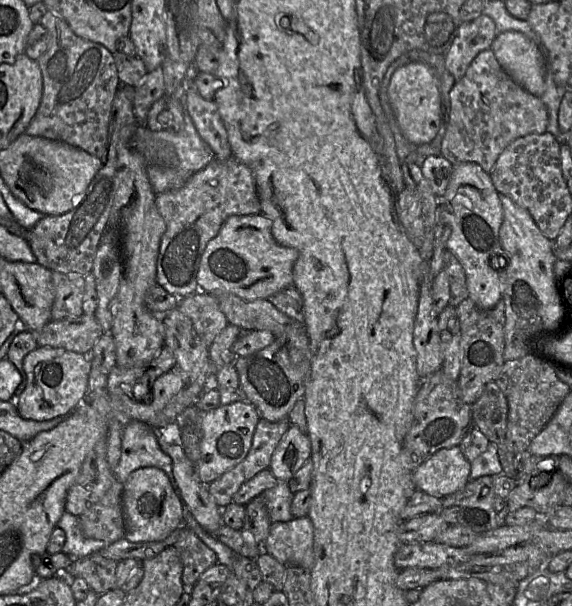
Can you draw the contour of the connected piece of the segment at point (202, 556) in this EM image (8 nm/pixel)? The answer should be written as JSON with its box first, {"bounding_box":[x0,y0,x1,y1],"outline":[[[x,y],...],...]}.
{"bounding_box":[173,527,218,590],"outline":[[[188,527],[180,531],[180,537],[173,546],[183,565],[181,579],[185,590],[191,588],[208,568],[218,563],[216,553]]]}

